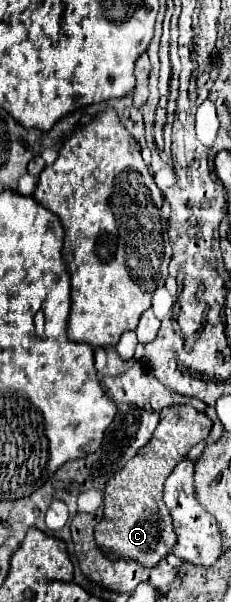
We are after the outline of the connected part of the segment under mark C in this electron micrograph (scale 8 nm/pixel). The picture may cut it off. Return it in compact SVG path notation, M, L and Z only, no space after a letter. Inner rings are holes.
M168 406L160 412L160 424L150 442L108 482L104 490L104 516L96 526L94 538L100 548L112 548L120 558L138 560L144 566L156 566L166 558L174 544L176 532L170 510L162 500L164 482L188 450L210 434L212 420L194 406Z

